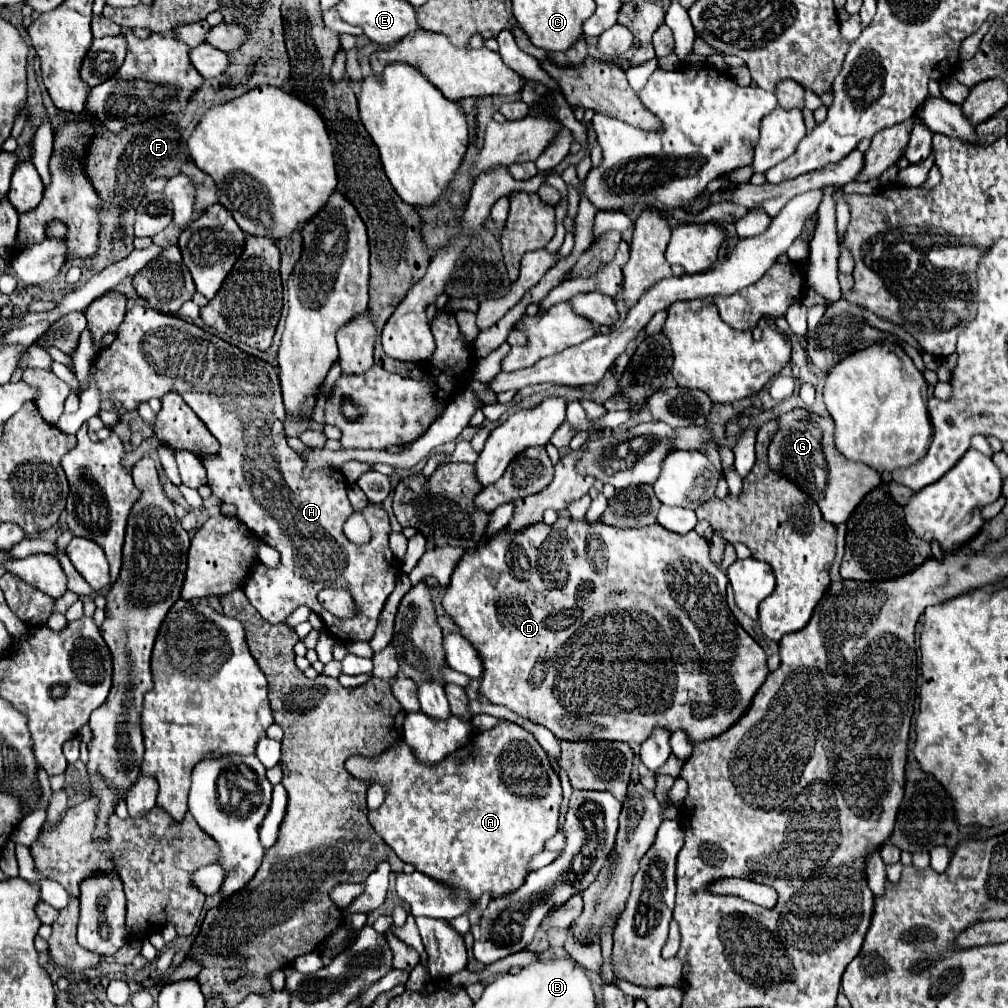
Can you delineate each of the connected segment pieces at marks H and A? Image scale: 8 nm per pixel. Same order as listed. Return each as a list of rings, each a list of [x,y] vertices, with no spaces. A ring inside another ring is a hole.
[[[134,305],[124,317],[124,325],[120,325],[120,337],[110,347],[102,349],[96,355],[88,375],[98,381],[98,389],[102,393],[102,409],[106,411],[114,411],[110,399],[122,401],[128,407],[128,411],[136,411],[140,401],[148,401],[152,397],[160,399],[166,393],[176,391],[186,401],[186,405],[202,419],[208,431],[218,439],[220,451],[214,457],[206,457],[204,461],[204,467],[208,471],[208,485],[212,493],[224,503],[234,503],[238,507],[236,517],[250,531],[254,531],[254,535],[260,541],[264,541],[266,545],[274,547],[280,553],[280,563],[274,569],[266,567],[264,563],[254,565],[250,569],[250,575],[246,579],[246,589],[244,589],[252,607],[268,623],[282,623],[296,607],[306,605],[322,617],[326,631],[334,639],[344,643],[372,639],[378,625],[378,615],[388,595],[392,593],[394,579],[400,571],[400,563],[388,547],[388,535],[392,531],[388,515],[378,505],[366,505],[362,509],[362,515],[366,517],[372,529],[372,541],[366,545],[354,545],[344,537],[342,525],[354,513],[354,507],[346,495],[348,481],[338,469],[314,471],[310,477],[302,475],[304,459],[286,443],[286,435],[284,435],[286,411],[282,403],[278,373],[270,363],[244,353],[242,349],[218,339],[216,335],[184,319],[162,315],[154,309]],[[302,569],[306,571],[312,569],[316,577],[314,575],[306,577]],[[326,587],[348,589],[352,593],[358,613],[350,619],[340,619],[328,613],[316,599],[316,595]]]
[[[500,721],[498,727],[476,733],[468,745],[450,753],[436,769],[416,761],[404,741],[376,759],[352,757],[346,765],[354,777],[388,787],[384,803],[376,811],[370,811],[368,819],[392,851],[404,863],[416,865],[420,873],[452,887],[466,889],[472,899],[480,899],[484,891],[490,891],[492,897],[500,897],[518,889],[528,875],[528,861],[544,851],[544,841],[558,831],[562,803],[560,779],[538,741],[510,721]]]

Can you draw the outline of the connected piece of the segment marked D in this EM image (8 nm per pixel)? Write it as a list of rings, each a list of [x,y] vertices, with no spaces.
[[[560,517],[556,525],[530,525],[522,533],[500,531],[492,537],[490,543],[462,557],[454,569],[454,577],[448,585],[448,591],[442,599],[442,605],[448,617],[460,627],[460,633],[476,645],[482,663],[484,677],[480,681],[480,695],[490,699],[494,705],[504,705],[510,711],[530,719],[546,729],[550,729],[558,739],[566,741],[624,741],[624,743],[642,743],[650,729],[666,727],[670,731],[684,729],[690,735],[692,743],[698,743],[706,737],[716,737],[724,733],[746,709],[754,693],[760,689],[762,681],[770,673],[766,667],[764,649],[740,627],[736,617],[726,605],[726,585],[728,577],[722,573],[708,555],[708,541],[698,533],[690,531],[686,535],[672,533],[662,525],[648,525],[642,529],[614,529],[610,525],[574,521],[570,517]]]

